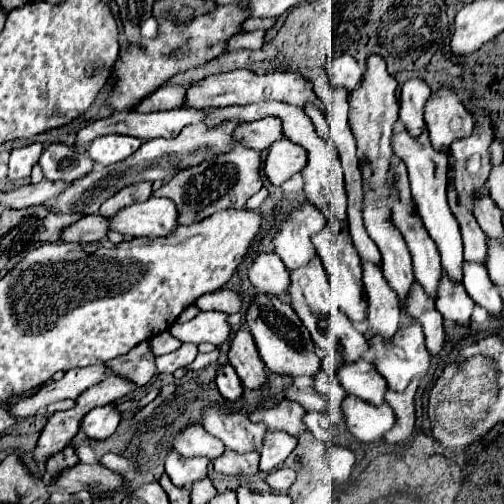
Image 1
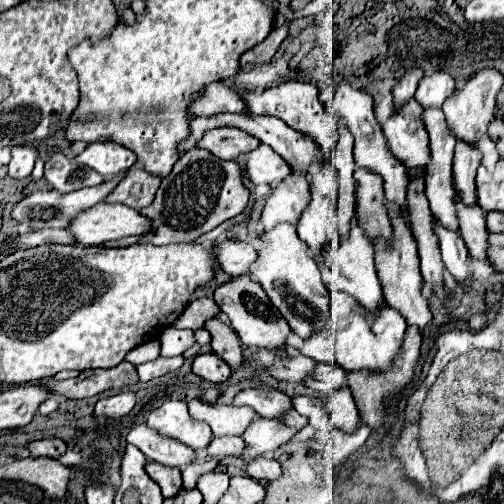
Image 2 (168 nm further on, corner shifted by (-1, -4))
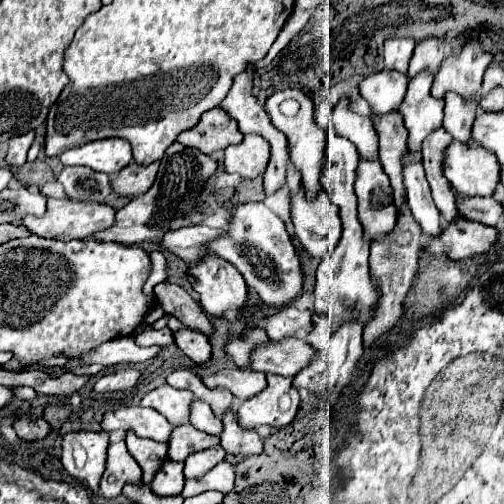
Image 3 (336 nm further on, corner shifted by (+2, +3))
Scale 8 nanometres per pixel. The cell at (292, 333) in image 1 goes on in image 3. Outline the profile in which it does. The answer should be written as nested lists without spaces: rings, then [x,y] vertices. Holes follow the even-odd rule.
[[[208,255],[204,261],[190,267],[190,281],[200,293],[200,305],[212,317],[224,317],[226,311],[240,311],[248,301],[248,285],[240,271],[222,261],[222,257]]]

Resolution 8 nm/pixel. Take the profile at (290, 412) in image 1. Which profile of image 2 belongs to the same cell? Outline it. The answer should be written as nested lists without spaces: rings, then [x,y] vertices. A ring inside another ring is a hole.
[[[249,388],[241,390],[233,398],[235,406],[251,406],[263,418],[281,416],[287,408],[291,408],[291,398],[275,388]]]

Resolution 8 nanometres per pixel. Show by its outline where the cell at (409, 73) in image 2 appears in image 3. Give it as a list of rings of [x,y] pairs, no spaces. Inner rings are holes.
[[[388,39],[384,43],[384,61],[386,69],[398,71],[398,73],[408,73],[408,65],[414,53],[416,41],[414,39]]]

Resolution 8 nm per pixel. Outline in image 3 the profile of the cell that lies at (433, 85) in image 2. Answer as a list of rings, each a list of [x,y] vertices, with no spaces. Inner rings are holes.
[[[434,37],[420,41],[414,49],[408,77],[416,77],[416,73],[422,73],[422,71],[428,71],[428,73],[434,75],[436,69],[440,69],[444,57],[447,56],[447,51],[450,50],[448,46],[451,46],[451,44],[447,41],[434,39]]]

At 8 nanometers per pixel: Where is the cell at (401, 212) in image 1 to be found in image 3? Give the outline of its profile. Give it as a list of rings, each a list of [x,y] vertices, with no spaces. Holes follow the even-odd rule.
[[[344,95],[334,107],[334,129],[340,137],[350,139],[362,159],[376,161],[378,159],[378,133],[368,115],[358,115],[350,107],[350,97]]]

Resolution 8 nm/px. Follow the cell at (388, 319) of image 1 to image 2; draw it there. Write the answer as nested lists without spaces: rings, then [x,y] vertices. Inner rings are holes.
[[[351,218],[351,228],[349,236],[339,236],[337,242],[329,242],[323,248],[321,254],[321,264],[331,270],[331,274],[337,278],[337,288],[355,296],[359,304],[365,308],[379,308],[379,304],[385,302],[383,298],[383,288],[379,288],[379,278],[375,276],[375,252],[371,252],[371,240],[365,236],[365,232],[357,226],[357,218]]]

